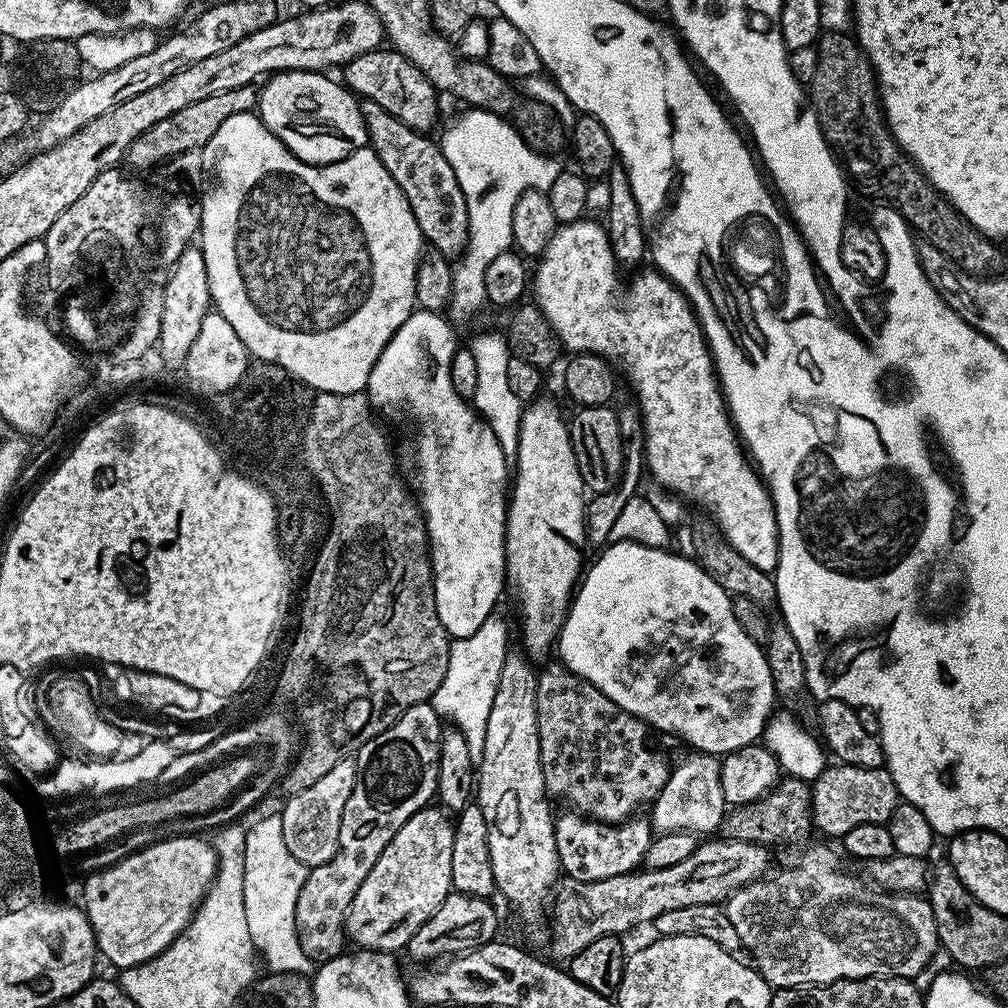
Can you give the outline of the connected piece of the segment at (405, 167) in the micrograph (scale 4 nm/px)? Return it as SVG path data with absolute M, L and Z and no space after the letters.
M360 100L362 118L366 122L368 144L376 151L382 166L390 170L390 178L398 182L398 190L406 194L414 222L418 222L421 237L443 256L459 258L468 244L468 211L462 186L454 174L454 166L446 162L446 154L431 135L416 132L406 122L398 122L394 114L382 110L378 102Z

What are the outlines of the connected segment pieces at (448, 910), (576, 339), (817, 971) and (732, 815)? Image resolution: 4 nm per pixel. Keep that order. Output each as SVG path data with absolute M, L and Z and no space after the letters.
M453 891L442 902L442 906L434 910L432 917L416 931L414 938L408 943L407 951L412 952L414 959L424 960L420 962L436 962L445 954L463 954L493 943L497 939L496 931L500 928L500 920L496 917L496 908L492 902L482 896L467 896Z
M581 218L573 224L560 224L557 227L554 238L546 246L546 250L538 257L537 268L534 268L534 275L530 280L530 292L534 297L536 307L542 310L542 314L550 322L554 334L560 339L561 345L565 349L569 348L569 353L594 352L599 356L607 356L613 361L624 360L628 367L628 372L632 375L632 388L636 391L635 403L640 410L640 416L644 419L644 458L647 471L653 474L655 483L664 490L671 490L677 497L685 501L693 500L696 504L705 504L709 508L711 519L716 521L716 525L722 530L722 534L727 538L734 550L742 554L749 562L754 562L758 570L775 573L778 562L778 522L774 514L772 505L772 494L767 484L760 479L759 472L756 471L738 433L732 417L728 415L728 405L724 403L724 393L718 383L718 377L712 362L712 353L708 350L708 342L704 338L704 331L700 329L700 321L696 319L696 312L692 309L692 304L684 296L683 292L659 270L652 272L640 272L624 289L620 292L620 272L618 261L610 242L608 241L608 230L603 223L595 224L589 218Z
M812 844L796 860L793 868L784 868L777 876L773 874L765 875L763 880L756 880L753 884L748 884L745 888L740 888L733 896L726 901L726 911L734 930L738 930L738 938L741 945L752 957L751 963L754 965L760 977L767 982L769 988L802 988L805 986L823 986L833 984L836 980L861 980L867 976L902 976L913 978L924 968L928 967L932 955L938 949L940 939L936 933L936 923L934 922L934 910L929 906L927 899L920 894L905 894L903 892L881 892L873 890L871 887L863 888L856 884L856 880L846 873L840 872L841 853L835 852L832 848L827 848L824 844Z
M791 778L781 779L775 788L771 788L765 796L759 800L733 807L726 816L726 828L729 828L731 839L745 840L751 844L763 844L773 846L772 844L788 844L791 840L796 840L799 836L804 836L808 831L813 831L812 822L812 789L803 780Z

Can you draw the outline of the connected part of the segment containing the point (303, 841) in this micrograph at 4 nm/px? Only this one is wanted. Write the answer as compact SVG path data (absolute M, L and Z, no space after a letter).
M349 758L338 762L334 770L328 771L310 790L302 790L302 794L285 799L284 811L280 813L282 818L282 838L298 858L298 862L307 864L309 869L322 866L334 858L338 847L338 830L342 822L342 810L350 798L350 794L356 785L356 762Z

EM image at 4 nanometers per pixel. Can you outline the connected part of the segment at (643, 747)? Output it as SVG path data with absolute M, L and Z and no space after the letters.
M563 662L545 663L536 677L538 722L540 723L540 761L544 775L544 790L549 797L565 800L569 809L587 814L601 824L622 824L633 819L640 807L651 805L666 786L670 763L652 748L648 741L649 725L634 714L622 710L602 690L574 674Z

